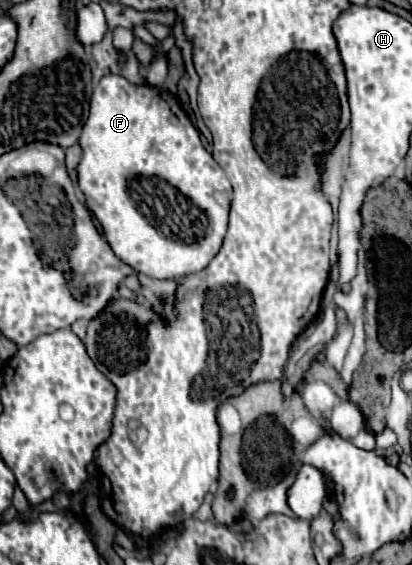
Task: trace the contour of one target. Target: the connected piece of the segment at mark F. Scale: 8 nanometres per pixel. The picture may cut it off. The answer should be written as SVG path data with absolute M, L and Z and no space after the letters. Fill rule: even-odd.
M103 76L101 82L97 84L97 88L93 90L93 96L91 96L91 110L89 110L89 118L83 126L83 134L79 138L79 146L83 150L83 156L81 156L81 162L77 166L77 178L79 178L79 188L81 192L85 194L85 200L87 200L87 206L91 208L91 212L95 212L95 218L99 220L101 224L101 230L103 230L103 236L107 238L109 246L113 248L113 252L129 266L135 268L135 272L139 274L145 274L149 278L159 278L159 280L179 280L179 278L185 278L189 274L195 274L199 270L203 270L221 250L221 242L225 240L225 234L227 234L227 220L229 220L229 210L223 208L221 204L215 202L213 194L215 190L221 190L221 186L231 186L229 184L229 178L225 174L225 170L221 170L221 166L217 166L215 158L211 152L207 152L201 144L201 138L199 138L199 132L197 128L191 124L191 120L187 118L185 110L181 108L181 104L177 102L177 98L163 90L163 88L151 88L147 84L131 84L129 80L125 80L123 76Z

